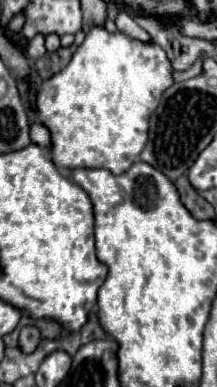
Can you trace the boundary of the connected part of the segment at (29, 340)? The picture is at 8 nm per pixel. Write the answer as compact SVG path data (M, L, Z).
M26 326L26 328L22 328L22 332L20 332L20 348L22 348L26 354L32 352L32 350L36 350L38 342L40 342L40 330L38 330L36 326Z

